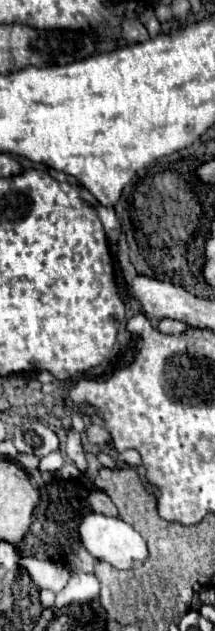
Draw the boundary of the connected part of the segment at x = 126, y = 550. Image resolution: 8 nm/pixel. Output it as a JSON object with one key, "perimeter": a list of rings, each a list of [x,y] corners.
{"perimeter":[[[88,513],[82,517],[80,521],[80,539],[84,543],[84,547],[100,561],[108,561],[110,565],[114,565],[116,569],[134,569],[140,567],[148,555],[146,551],[146,543],[140,537],[140,533],[126,523],[120,517],[110,517],[110,515],[102,515],[102,513]]]}

